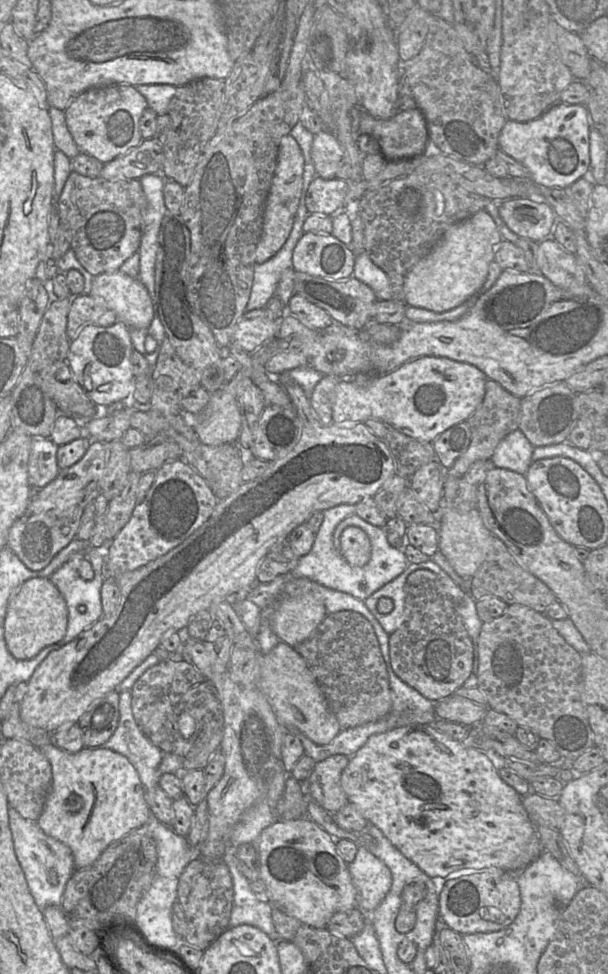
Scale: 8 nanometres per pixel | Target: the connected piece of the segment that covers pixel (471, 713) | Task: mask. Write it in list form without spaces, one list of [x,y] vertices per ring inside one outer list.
[[[452,694],[438,701],[433,701],[437,718],[446,719],[465,726],[473,726],[481,722],[487,713],[487,706],[477,704],[472,700]]]

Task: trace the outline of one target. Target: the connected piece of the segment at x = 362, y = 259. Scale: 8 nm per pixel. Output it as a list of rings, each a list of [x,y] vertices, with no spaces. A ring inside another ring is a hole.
[[[365,251],[356,256],[353,276],[367,284],[378,300],[393,299],[391,283],[387,274],[373,263]]]

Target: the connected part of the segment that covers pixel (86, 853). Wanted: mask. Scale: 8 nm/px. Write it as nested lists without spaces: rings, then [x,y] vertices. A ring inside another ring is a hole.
[[[54,744],[37,748],[51,764],[52,787],[36,823],[46,835],[71,849],[75,871],[91,866],[112,842],[149,821],[146,788],[122,754],[101,746],[75,753]]]

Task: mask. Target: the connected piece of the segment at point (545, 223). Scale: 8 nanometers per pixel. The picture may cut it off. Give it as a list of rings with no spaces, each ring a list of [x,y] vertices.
[[[527,197],[511,198],[499,202],[499,216],[507,227],[519,237],[540,242],[559,221],[551,206]]]

